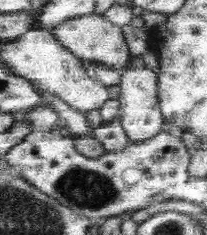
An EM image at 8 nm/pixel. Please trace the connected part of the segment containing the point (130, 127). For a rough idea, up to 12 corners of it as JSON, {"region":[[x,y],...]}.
{"region":[[131,56],[121,73],[119,117],[142,142],[163,125],[159,74]]}

